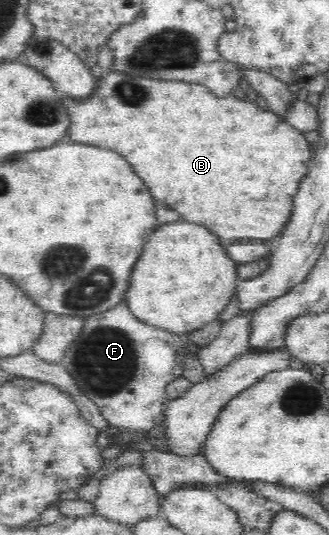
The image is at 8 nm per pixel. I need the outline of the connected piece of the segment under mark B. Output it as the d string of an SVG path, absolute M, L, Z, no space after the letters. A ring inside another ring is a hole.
M112 71L103 78L100 77L98 79L97 89L89 98L85 98L83 101L75 101L65 96L63 103L71 117L71 126L69 126L66 134L67 136L71 136L75 142L91 142L95 146L101 146L105 142L107 148L113 148L115 152L123 154L127 158L127 162L131 162L131 166L139 174L139 178L143 178L143 182L149 186L151 194L157 200L163 200L163 202L171 204L189 222L203 222L203 226L206 226L207 229L214 232L220 238L221 244L225 248L230 244L246 240L261 241L268 245L271 240L281 236L283 228L285 228L287 222L289 222L289 218L291 218L294 204L293 196L297 194L300 182L307 176L307 172L309 172L313 145L303 136L302 131L292 127L281 115L277 115L277 113L270 109L264 110L247 98L240 99L235 96L231 98L231 96L233 95L227 94L225 98L219 98L219 96L215 96L215 92L207 88L207 86L203 86L203 84L163 82L163 80L153 78L134 78ZM121 80L123 82L127 82L127 80L133 82L133 96L135 96L135 104L133 106L127 106L127 104L125 106L119 106L117 102L111 100L115 96L121 96L121 92L117 92L117 84Z

